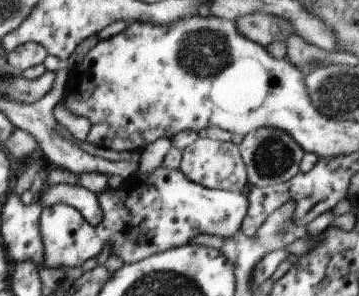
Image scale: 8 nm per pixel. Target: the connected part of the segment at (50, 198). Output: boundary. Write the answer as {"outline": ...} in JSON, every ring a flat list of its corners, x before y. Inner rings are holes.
{"outline":[[57,183,51,187,47,186,36,198,43,207,59,203,75,206,91,225,96,226,100,222,101,212,97,194,85,187]]}

